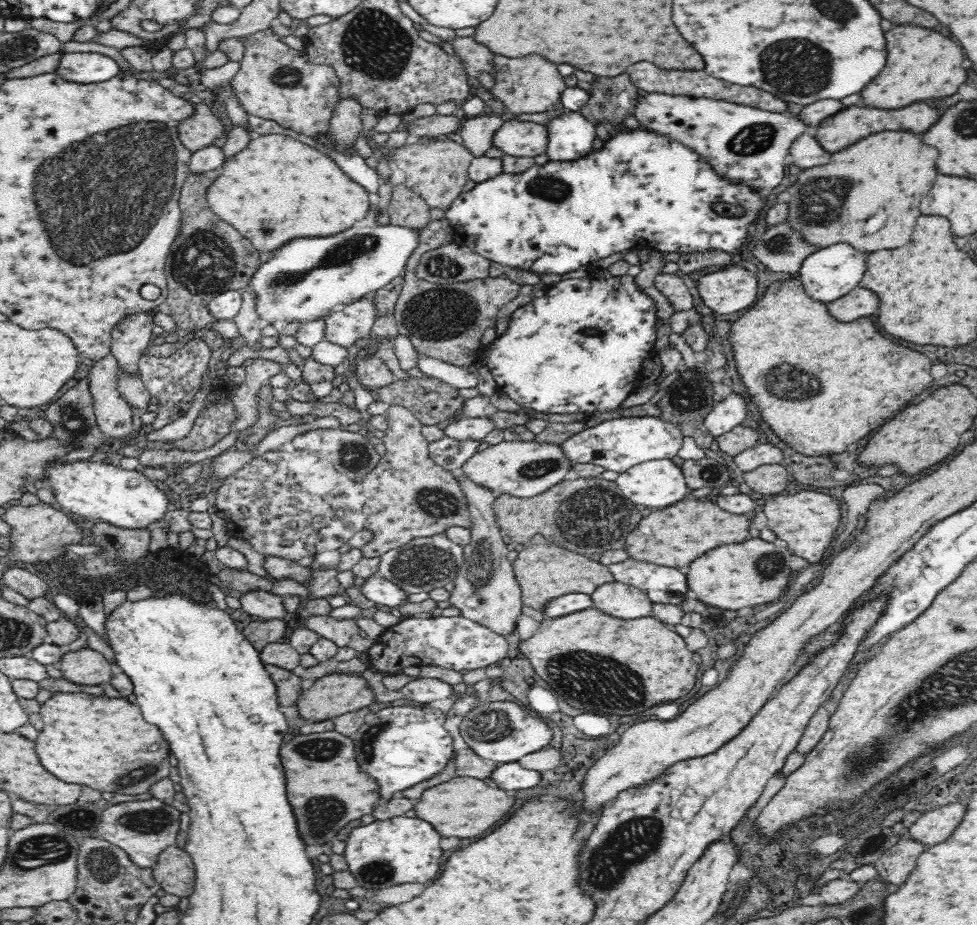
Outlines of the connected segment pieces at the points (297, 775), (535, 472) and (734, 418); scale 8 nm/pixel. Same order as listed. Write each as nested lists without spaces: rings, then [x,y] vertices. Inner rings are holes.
[[[336,731],[296,735],[280,748],[286,794],[304,845],[332,842],[333,835],[352,820],[371,814],[380,802],[376,782],[372,782],[368,774],[362,774],[354,752],[352,738]]]
[[[532,440],[530,442],[502,441],[496,446],[489,446],[482,452],[476,452],[460,468],[468,480],[492,490],[496,496],[510,495],[523,499],[537,497],[562,482],[571,466],[571,461],[563,454],[560,445],[539,444]]]
[[[730,393],[725,396],[725,400],[714,405],[712,412],[706,416],[704,426],[715,438],[736,428],[746,420],[747,407],[746,400]]]

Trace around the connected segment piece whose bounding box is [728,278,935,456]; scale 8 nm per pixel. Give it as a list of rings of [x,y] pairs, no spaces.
[[[798,278],[767,286],[760,300],[731,324],[728,340],[736,370],[748,388],[750,399],[760,410],[762,421],[787,446],[805,456],[844,452],[846,446],[868,436],[874,428],[900,412],[916,394],[932,386],[935,378],[930,374],[932,360],[924,354],[890,342],[868,318],[858,318],[850,324],[834,320],[825,303],[806,294]]]

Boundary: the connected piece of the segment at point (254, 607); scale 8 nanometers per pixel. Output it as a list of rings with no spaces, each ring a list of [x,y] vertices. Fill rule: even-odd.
[[[248,590],[237,595],[241,608],[246,614],[254,614],[262,618],[282,619],[286,616],[283,596],[274,594],[271,590]]]

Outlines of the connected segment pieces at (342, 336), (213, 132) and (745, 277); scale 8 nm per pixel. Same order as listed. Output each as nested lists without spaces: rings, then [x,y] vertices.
[[[374,293],[370,294],[368,297],[357,300],[356,302],[350,303],[334,312],[325,321],[325,340],[330,341],[332,344],[336,344],[346,350],[350,346],[356,346],[356,343],[361,339],[366,337],[371,328],[374,326],[376,318],[376,307],[374,307],[374,301],[370,297]]]
[[[209,101],[194,104],[192,116],[178,122],[176,126],[180,141],[190,152],[210,146],[218,138],[224,136],[226,127],[222,121],[212,113]]]
[[[736,264],[702,275],[696,281],[702,302],[714,313],[732,314],[756,302],[760,281],[756,274]]]

